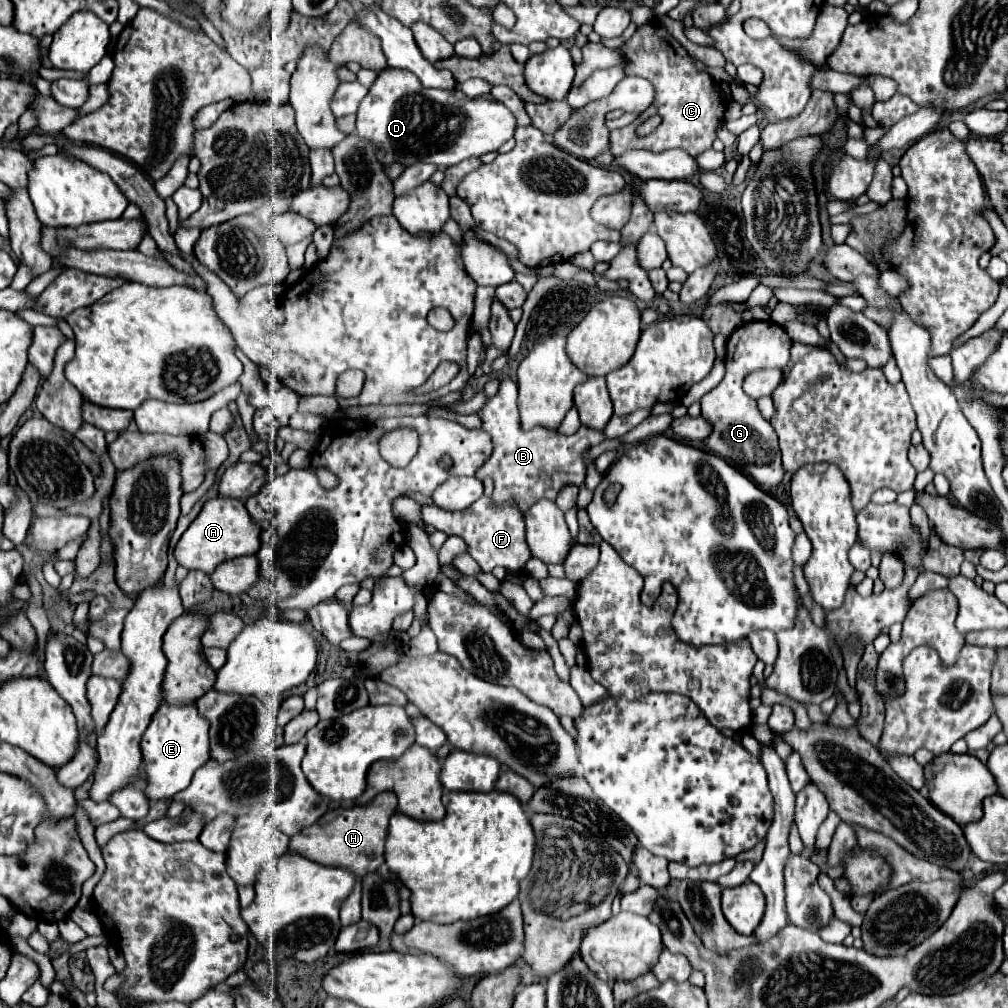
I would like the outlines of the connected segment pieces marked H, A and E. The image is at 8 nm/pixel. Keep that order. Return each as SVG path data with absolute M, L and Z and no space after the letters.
M393 791L379 793L369 805L337 807L327 811L315 825L303 829L289 839L289 849L299 849L307 853L313 861L323 865L343 865L343 869L353 869L357 877L377 871L385 861L385 837L389 829L389 819L397 811L397 797Z
M213 497L205 501L197 519L183 533L175 547L175 559L187 569L197 569L203 573L213 573L213 569L227 559L255 555L261 545L261 527L251 519L245 503L233 497Z
M163 701L147 727L143 741L143 771L147 777L145 795L149 799L171 799L175 793L189 787L193 773L209 757L209 721L199 715L195 703L173 705Z

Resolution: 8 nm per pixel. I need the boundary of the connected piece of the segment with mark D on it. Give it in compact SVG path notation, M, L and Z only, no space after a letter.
M391 67L379 73L367 97L361 101L357 113L357 135L361 139L367 139L375 147L375 157L385 167L389 167L391 163L401 163L405 167L411 167L415 163L433 163L437 167L451 167L469 157L481 157L489 151L497 151L507 139L513 137L513 131L515 117L503 103L487 97L469 99L457 89L455 91L427 89L413 73Z

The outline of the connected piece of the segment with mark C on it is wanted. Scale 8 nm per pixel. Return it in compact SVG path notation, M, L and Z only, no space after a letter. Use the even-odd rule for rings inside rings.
M653 21L641 25L635 35L617 49L609 49L603 43L587 43L583 47L583 61L575 65L575 85L581 85L591 73L599 69L611 69L615 65L623 65L625 77L645 77L649 79L655 89L655 105L640 114L633 125L627 125L617 131L611 131L611 153L619 155L627 149L651 149L651 151L665 151L665 149L683 149L691 157L701 155L707 151L715 139L715 129L723 123L723 113L727 109L721 93L717 91L715 81L709 73L697 69L695 59L685 51L685 47L671 37L671 33ZM651 115L659 115L663 121L657 131L645 139L635 135L635 129L649 119Z

